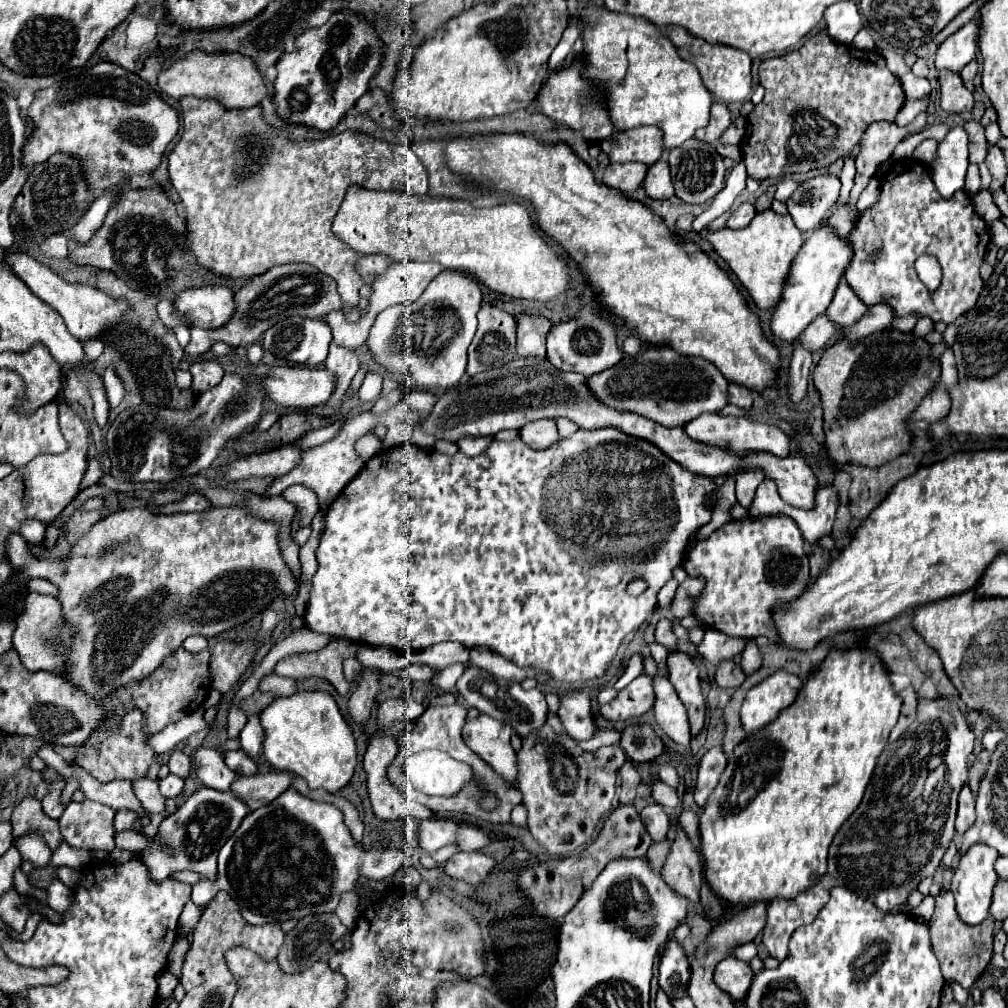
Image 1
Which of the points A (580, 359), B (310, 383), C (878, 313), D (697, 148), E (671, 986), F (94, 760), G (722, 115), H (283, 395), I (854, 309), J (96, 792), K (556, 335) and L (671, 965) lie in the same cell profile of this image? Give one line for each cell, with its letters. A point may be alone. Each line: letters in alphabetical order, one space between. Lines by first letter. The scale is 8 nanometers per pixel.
A K
B H
C
D
E L
F
G
I
J

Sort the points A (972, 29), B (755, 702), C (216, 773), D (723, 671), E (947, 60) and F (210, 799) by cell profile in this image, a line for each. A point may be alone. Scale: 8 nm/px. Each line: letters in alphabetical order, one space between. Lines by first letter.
A E
B
C
D
F

